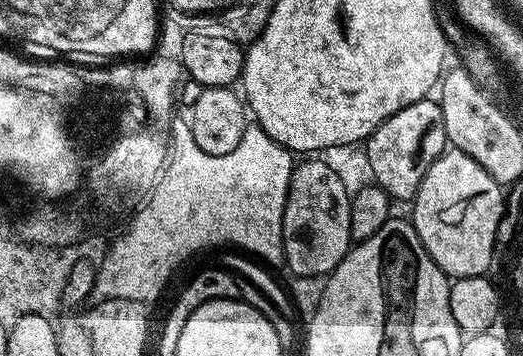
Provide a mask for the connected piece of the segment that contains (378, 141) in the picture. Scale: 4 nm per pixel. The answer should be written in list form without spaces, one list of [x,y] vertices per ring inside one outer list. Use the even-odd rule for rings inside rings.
[[[426,98],[399,110],[372,132],[363,147],[376,187],[382,188],[394,201],[412,201],[429,167],[447,151],[440,103]]]

